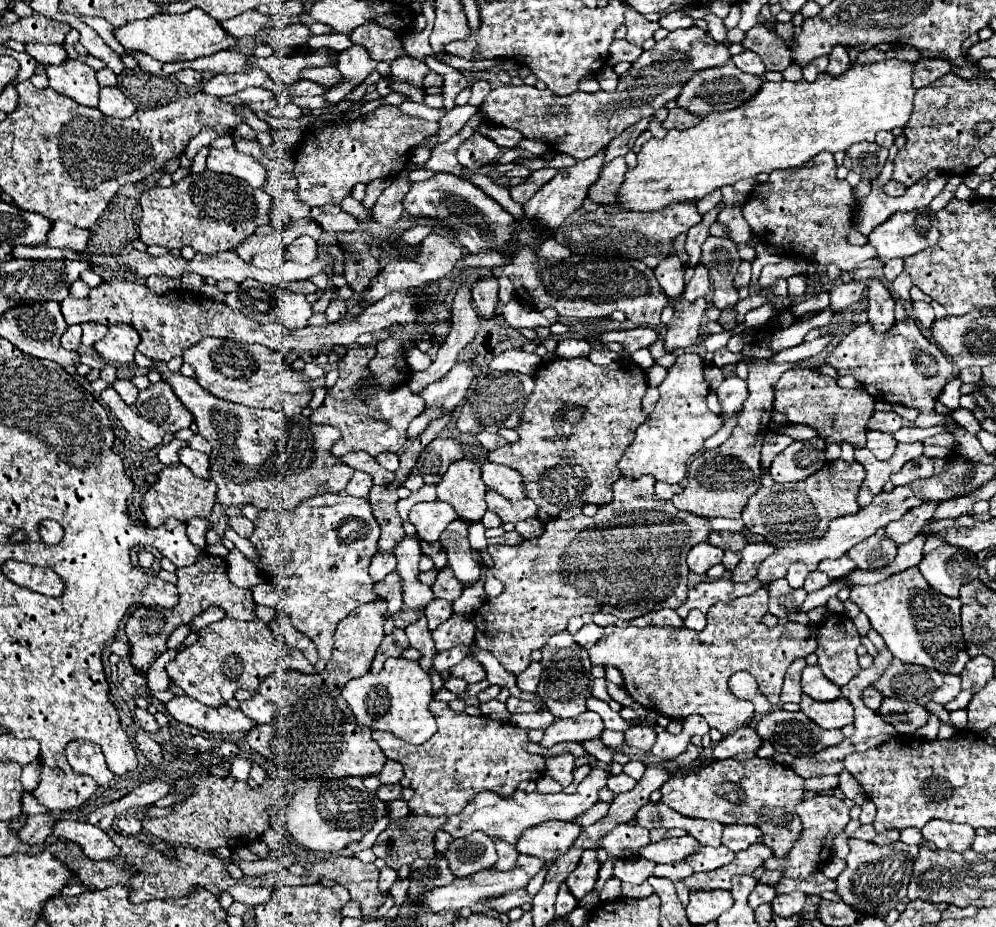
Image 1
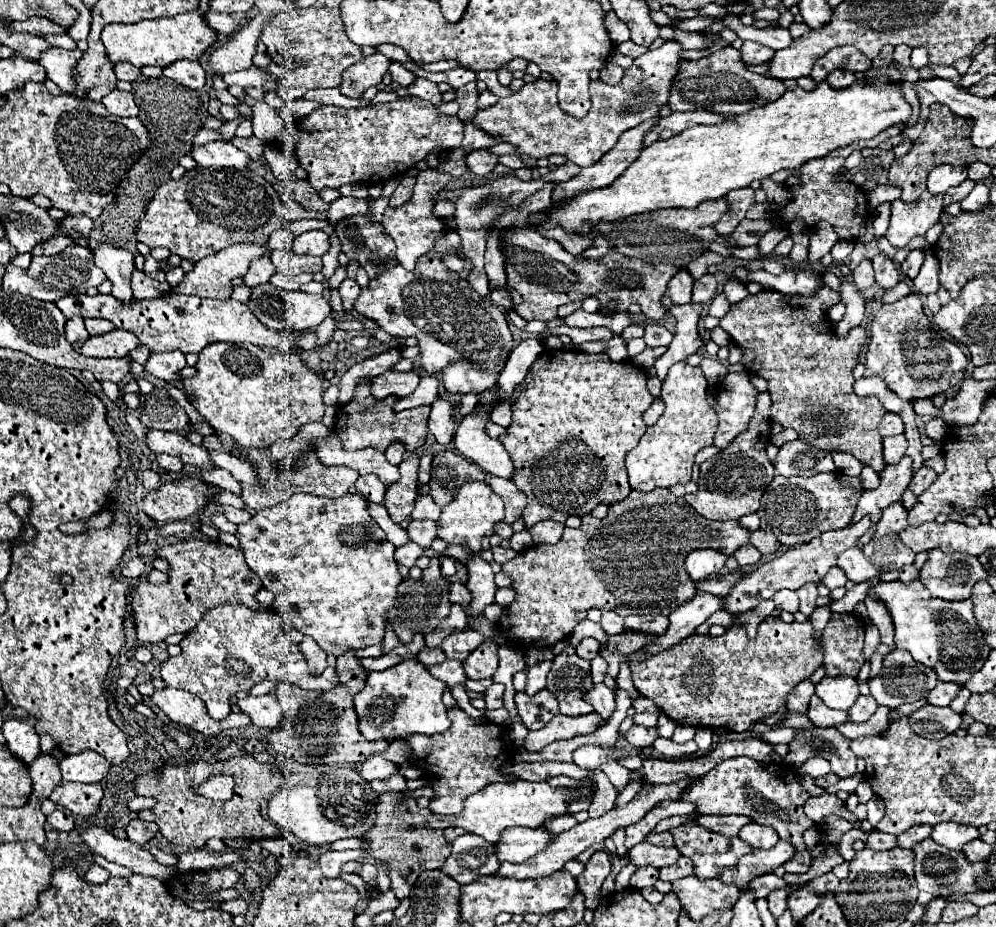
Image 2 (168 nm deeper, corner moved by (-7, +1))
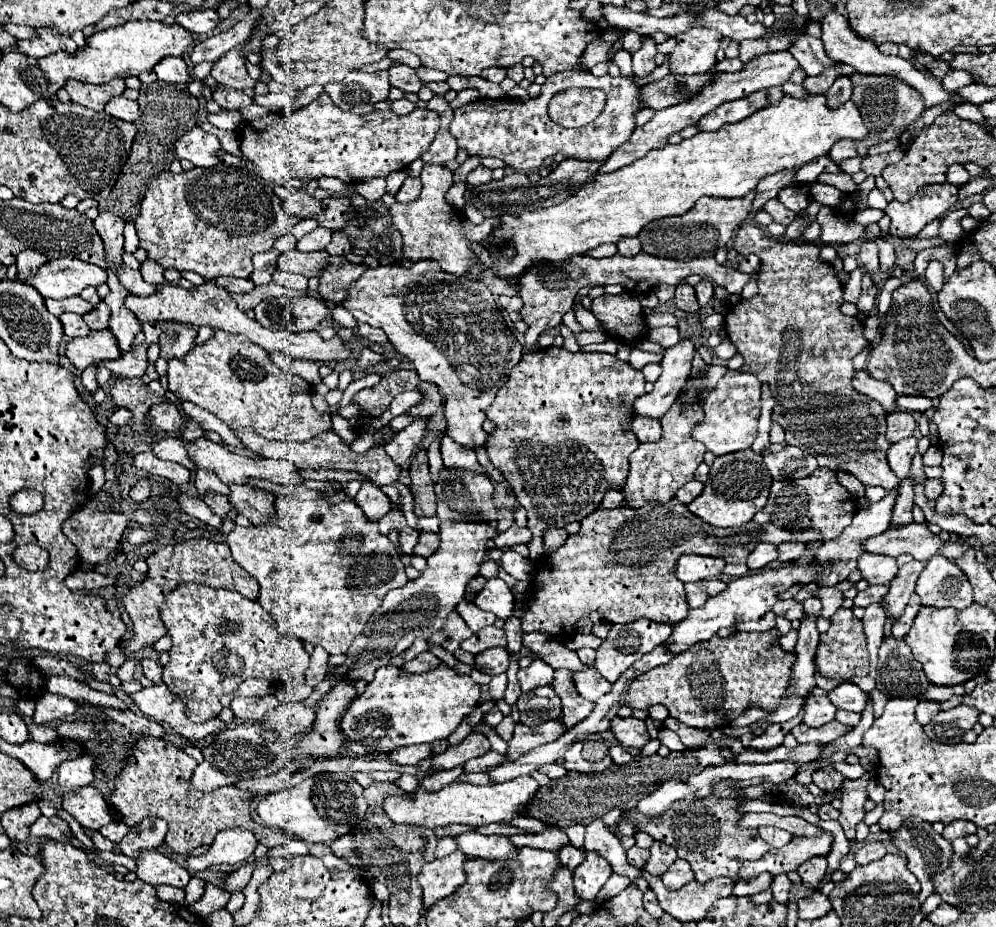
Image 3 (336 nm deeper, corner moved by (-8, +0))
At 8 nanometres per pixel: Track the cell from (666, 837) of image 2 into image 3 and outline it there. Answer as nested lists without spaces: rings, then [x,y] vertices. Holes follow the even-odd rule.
[[[654,842],[652,848],[650,848],[650,860],[646,862],[644,870],[650,874],[650,876],[656,876],[656,878],[662,878],[662,874],[668,870],[668,866],[676,860],[676,850],[668,844],[660,844],[660,842]]]

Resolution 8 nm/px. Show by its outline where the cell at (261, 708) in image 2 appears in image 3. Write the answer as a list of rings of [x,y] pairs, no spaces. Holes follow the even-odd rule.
[[[262,696],[262,698],[234,698],[230,708],[234,712],[234,716],[242,722],[250,722],[252,720],[260,720],[260,716],[264,716],[266,712],[274,710],[278,706],[278,698],[276,696]]]

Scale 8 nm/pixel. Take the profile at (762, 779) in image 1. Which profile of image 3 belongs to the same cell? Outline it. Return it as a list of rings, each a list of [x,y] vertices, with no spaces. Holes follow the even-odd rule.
[[[818,856],[816,860],[808,860],[808,864],[802,864],[802,866],[798,868],[798,874],[802,876],[804,886],[808,886],[808,888],[812,888],[812,890],[818,890],[820,882],[822,882],[824,876],[826,876],[826,868],[828,868],[826,858]]]

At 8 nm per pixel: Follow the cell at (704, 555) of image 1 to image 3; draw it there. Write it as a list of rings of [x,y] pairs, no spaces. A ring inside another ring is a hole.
[[[682,554],[676,562],[674,574],[680,582],[696,582],[696,580],[712,580],[716,578],[722,568],[726,566],[724,560],[716,560],[712,556],[698,556],[698,554]]]

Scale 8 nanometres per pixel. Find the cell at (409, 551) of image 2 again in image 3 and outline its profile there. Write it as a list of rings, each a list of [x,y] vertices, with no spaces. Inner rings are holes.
[[[422,532],[418,538],[418,544],[414,546],[414,554],[428,558],[430,554],[434,554],[440,548],[440,536],[438,534],[426,534]]]

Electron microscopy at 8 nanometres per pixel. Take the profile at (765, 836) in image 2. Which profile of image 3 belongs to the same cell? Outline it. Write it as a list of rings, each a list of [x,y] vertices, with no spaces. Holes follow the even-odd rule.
[[[760,826],[758,834],[762,840],[766,840],[770,846],[774,848],[782,848],[792,840],[792,834],[782,830],[782,828],[774,828],[774,826]]]

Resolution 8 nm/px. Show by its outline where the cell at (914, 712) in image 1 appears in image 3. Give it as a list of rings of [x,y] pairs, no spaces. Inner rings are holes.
[[[958,704],[956,708],[948,710],[948,712],[940,712],[938,716],[934,716],[934,720],[924,726],[924,732],[932,740],[962,742],[962,736],[974,728],[978,718],[980,718],[980,712],[976,708]]]

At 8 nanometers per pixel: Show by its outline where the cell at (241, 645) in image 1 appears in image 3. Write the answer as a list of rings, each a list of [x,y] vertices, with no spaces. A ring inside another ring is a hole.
[[[180,584],[168,594],[160,616],[172,638],[164,684],[182,700],[192,722],[216,718],[222,710],[220,698],[236,690],[246,678],[264,678],[284,686],[304,684],[308,652],[296,636],[280,634],[272,616],[256,600],[248,600],[234,590]]]

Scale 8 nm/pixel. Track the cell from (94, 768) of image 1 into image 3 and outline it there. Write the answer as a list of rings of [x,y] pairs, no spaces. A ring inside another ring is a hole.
[[[84,754],[76,760],[66,760],[58,768],[58,784],[76,790],[82,786],[88,786],[94,780],[94,760],[92,754]]]

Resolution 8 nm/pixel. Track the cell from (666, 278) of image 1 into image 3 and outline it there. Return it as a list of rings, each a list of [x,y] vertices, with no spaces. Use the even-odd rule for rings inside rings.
[[[686,284],[676,286],[676,296],[674,298],[676,298],[676,306],[684,312],[698,312],[700,310],[692,286],[686,286]]]

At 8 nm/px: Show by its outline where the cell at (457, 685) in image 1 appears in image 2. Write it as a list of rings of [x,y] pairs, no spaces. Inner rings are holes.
[[[449,659],[449,661],[445,661],[445,663],[437,665],[437,667],[431,667],[429,673],[433,677],[441,679],[449,689],[455,687],[455,685],[463,685],[465,687],[465,681],[467,681],[463,665],[459,661],[455,661],[455,659]]]

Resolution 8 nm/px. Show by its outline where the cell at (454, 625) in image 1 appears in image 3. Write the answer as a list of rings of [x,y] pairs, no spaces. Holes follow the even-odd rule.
[[[492,578],[486,582],[484,590],[478,592],[474,604],[480,610],[494,612],[500,620],[508,620],[514,610],[514,594],[510,592],[510,588],[506,586],[504,580]]]

